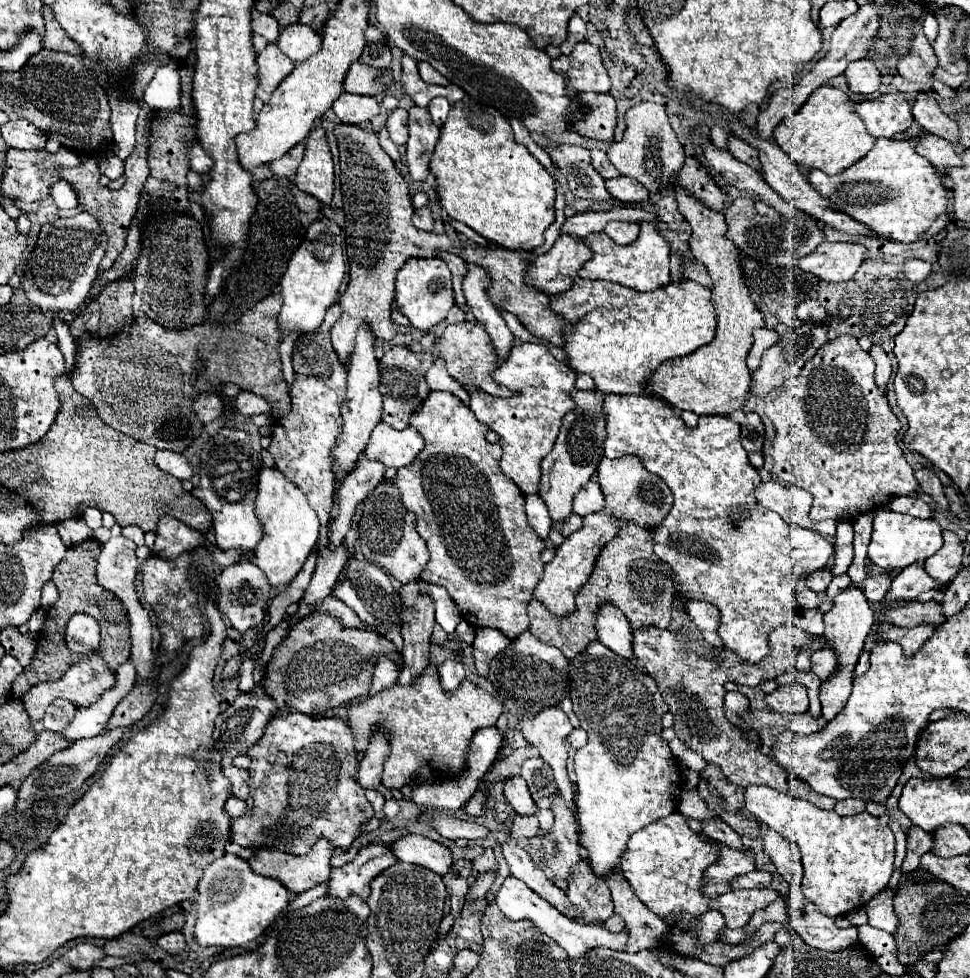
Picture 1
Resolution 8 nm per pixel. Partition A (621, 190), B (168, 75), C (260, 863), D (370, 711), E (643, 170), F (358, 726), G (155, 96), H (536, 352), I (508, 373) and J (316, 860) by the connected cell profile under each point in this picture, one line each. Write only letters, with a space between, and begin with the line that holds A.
A
B G
C J
D F
E
H I

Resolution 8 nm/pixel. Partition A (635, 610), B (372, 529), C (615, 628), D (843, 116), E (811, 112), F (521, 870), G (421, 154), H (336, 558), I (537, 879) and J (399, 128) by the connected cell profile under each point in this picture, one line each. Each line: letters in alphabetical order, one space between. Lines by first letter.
A
B
C
D E
F I
G
H
J

